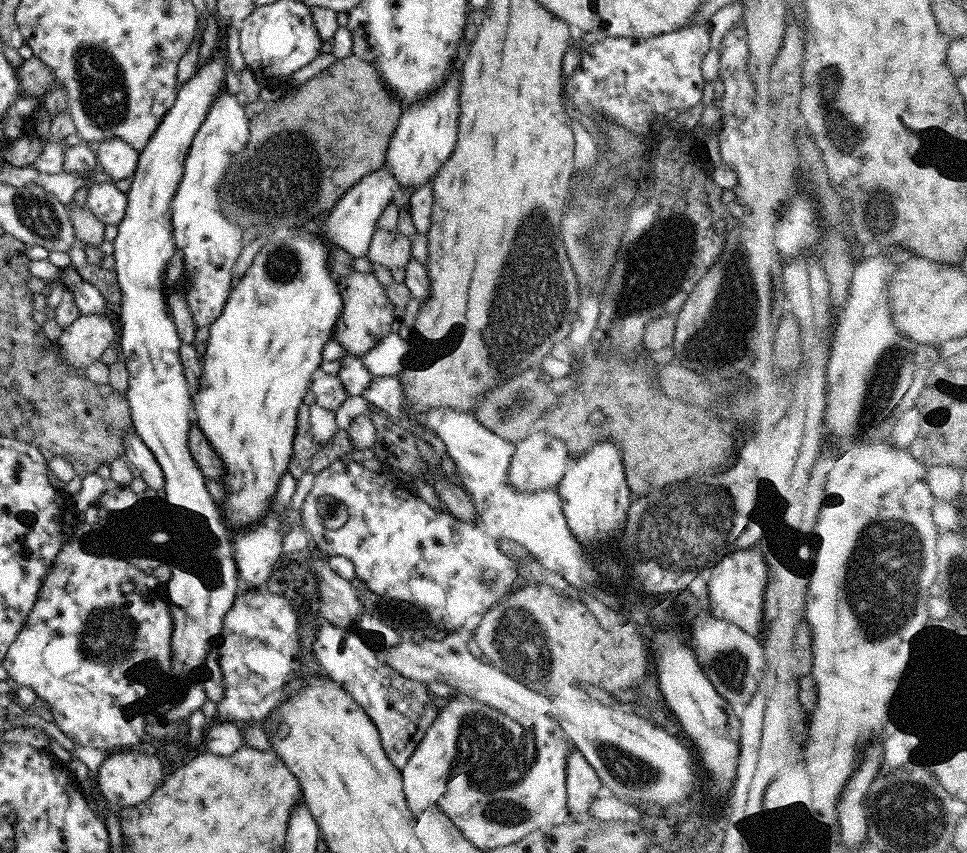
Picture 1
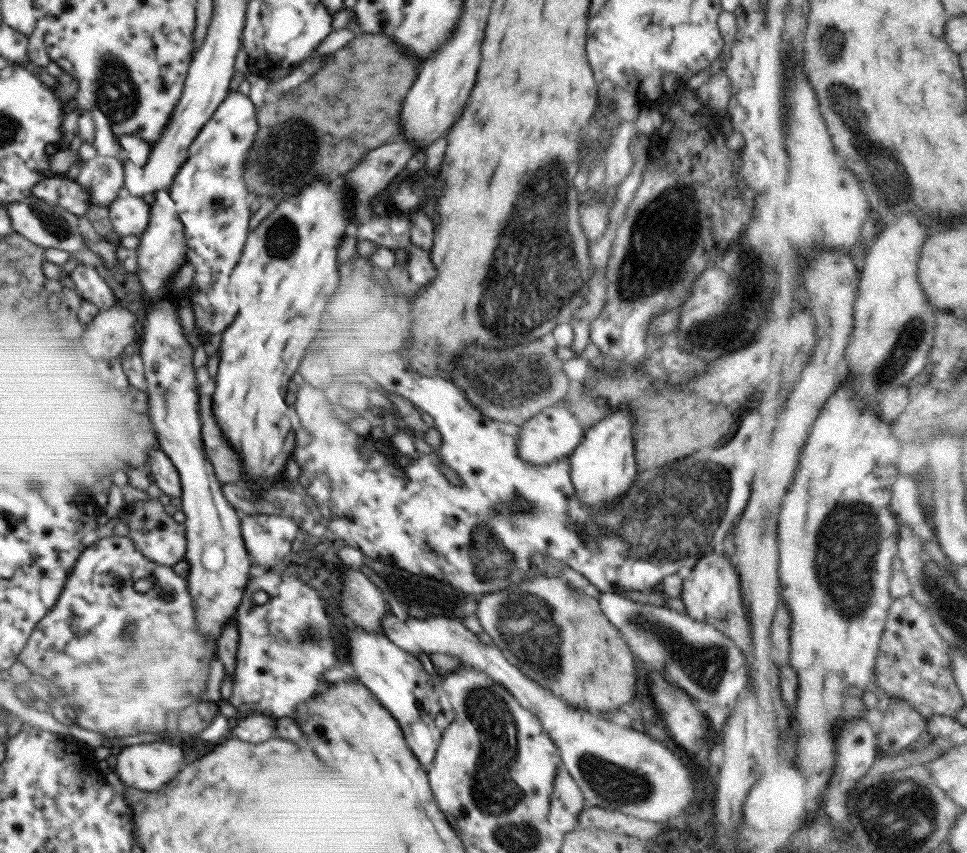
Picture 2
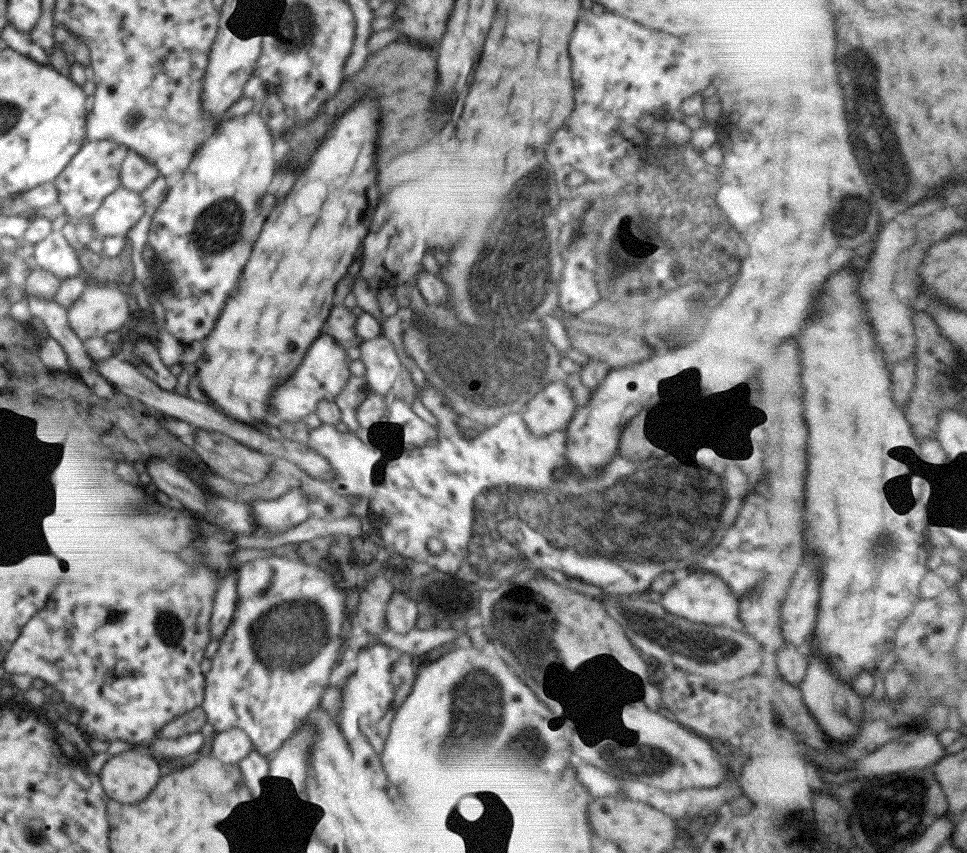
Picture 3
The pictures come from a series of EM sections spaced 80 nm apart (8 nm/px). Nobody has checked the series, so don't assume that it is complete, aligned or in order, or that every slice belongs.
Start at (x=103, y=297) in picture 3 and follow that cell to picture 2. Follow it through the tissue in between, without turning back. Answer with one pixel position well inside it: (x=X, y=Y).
(x=108, y=335)

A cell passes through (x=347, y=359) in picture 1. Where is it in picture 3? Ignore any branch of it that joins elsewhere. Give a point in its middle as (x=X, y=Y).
(x=357, y=390)

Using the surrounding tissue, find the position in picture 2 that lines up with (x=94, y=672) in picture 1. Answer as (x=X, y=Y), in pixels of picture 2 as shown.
(x=112, y=664)

